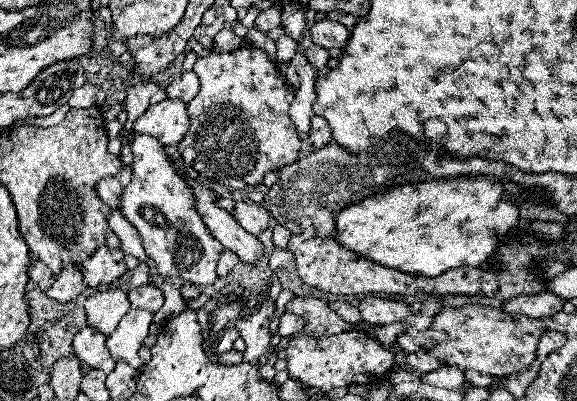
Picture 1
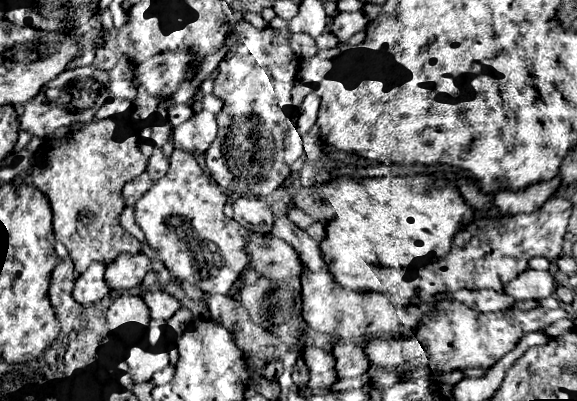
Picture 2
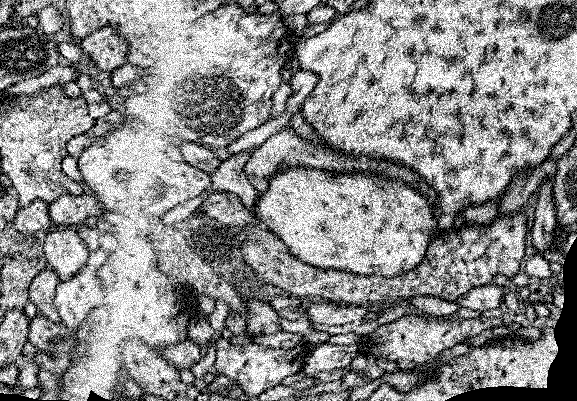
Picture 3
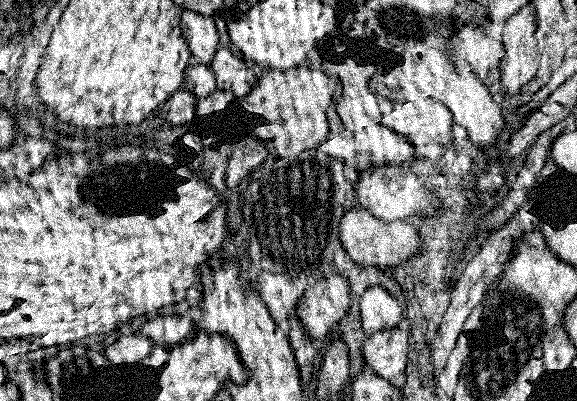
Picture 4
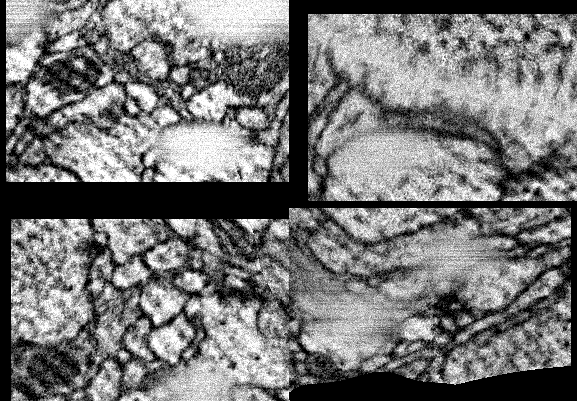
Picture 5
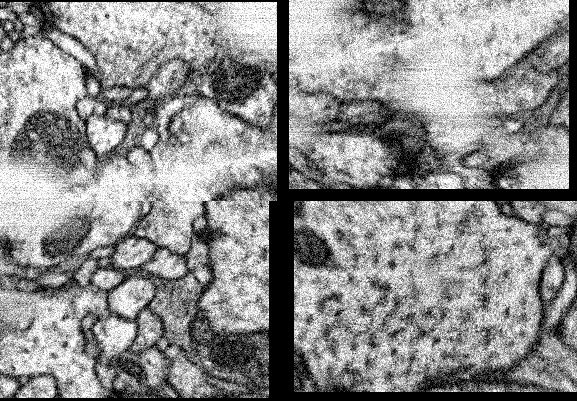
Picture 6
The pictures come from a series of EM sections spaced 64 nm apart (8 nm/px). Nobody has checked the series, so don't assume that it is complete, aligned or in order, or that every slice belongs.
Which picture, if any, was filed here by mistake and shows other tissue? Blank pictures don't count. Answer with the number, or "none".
4

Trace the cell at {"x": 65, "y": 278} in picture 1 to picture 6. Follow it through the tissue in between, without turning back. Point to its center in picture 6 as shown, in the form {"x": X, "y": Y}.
{"x": 169, "y": 267}

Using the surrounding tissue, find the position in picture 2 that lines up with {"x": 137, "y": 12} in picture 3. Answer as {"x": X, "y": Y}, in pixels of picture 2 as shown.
{"x": 178, "y": 38}

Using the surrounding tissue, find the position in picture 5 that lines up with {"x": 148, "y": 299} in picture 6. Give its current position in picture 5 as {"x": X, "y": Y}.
{"x": 144, "y": 308}

